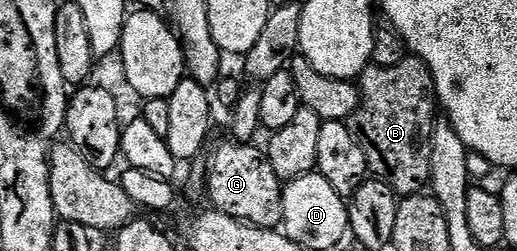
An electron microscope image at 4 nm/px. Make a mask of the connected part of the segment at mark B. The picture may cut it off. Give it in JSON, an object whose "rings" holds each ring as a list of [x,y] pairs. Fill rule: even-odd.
{"rings":[[[411,54],[398,66],[369,63],[358,78],[358,87],[360,105],[346,123],[358,146],[362,146],[362,154],[366,154],[369,173],[386,182],[397,197],[423,193],[429,187],[432,128],[438,119],[436,87],[430,70]]]}

